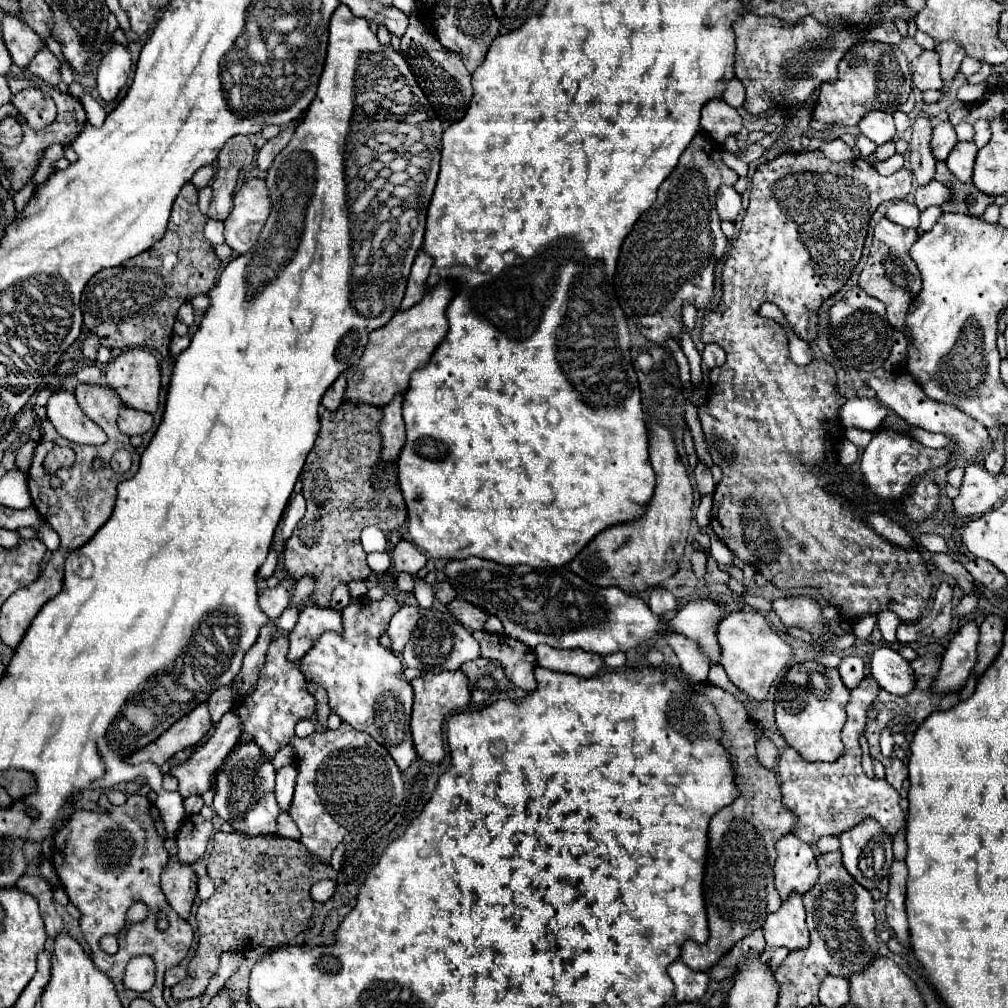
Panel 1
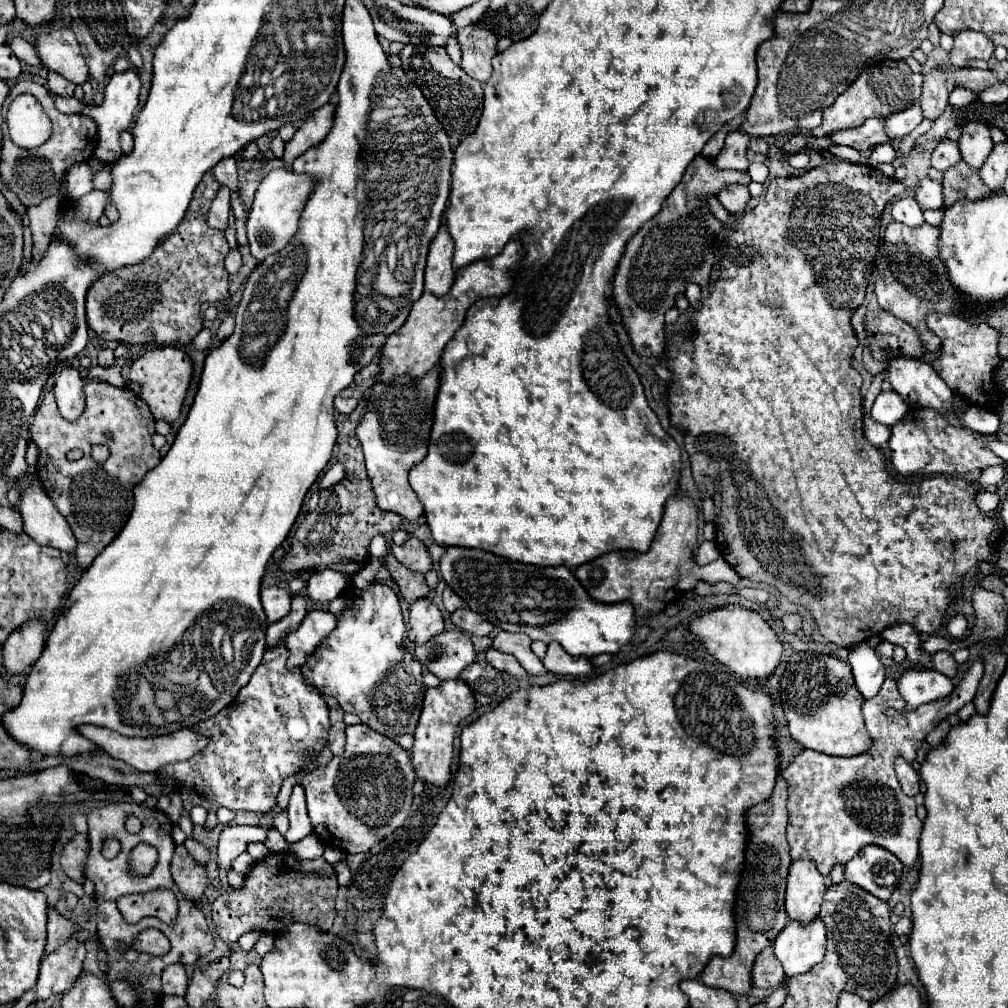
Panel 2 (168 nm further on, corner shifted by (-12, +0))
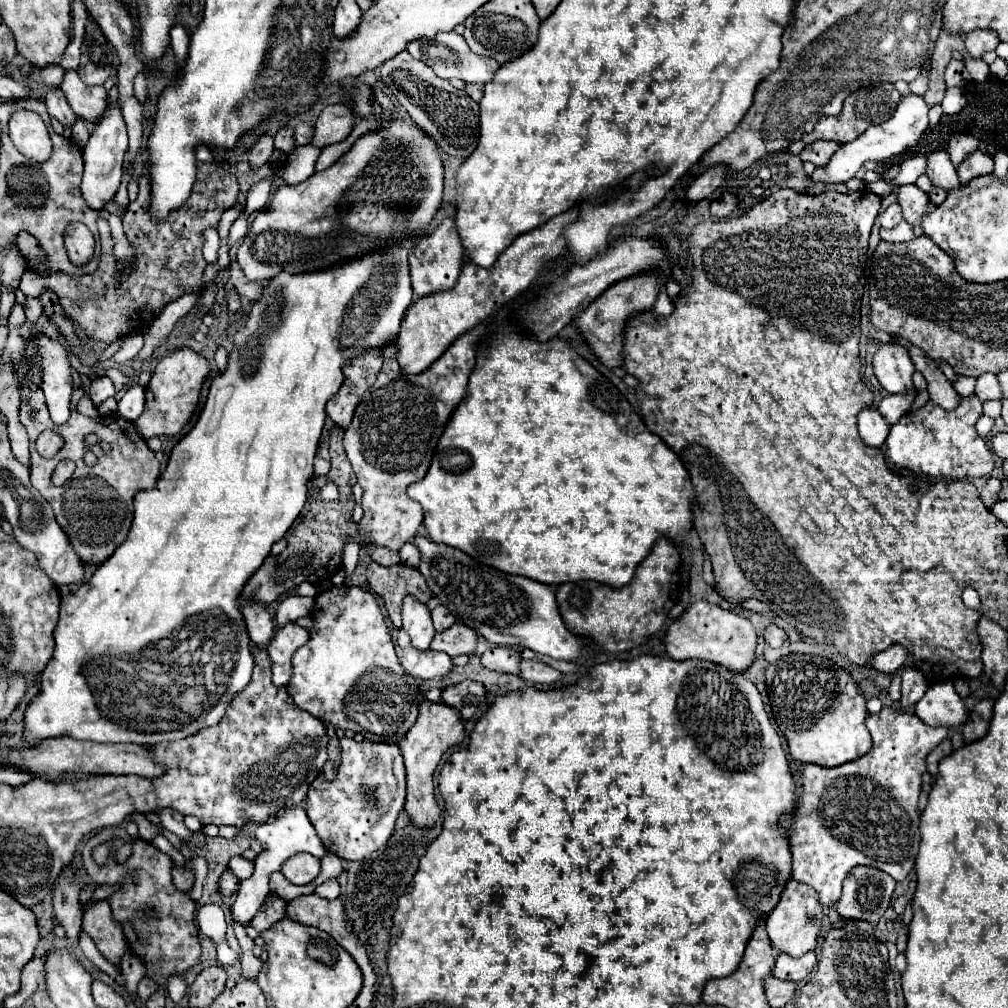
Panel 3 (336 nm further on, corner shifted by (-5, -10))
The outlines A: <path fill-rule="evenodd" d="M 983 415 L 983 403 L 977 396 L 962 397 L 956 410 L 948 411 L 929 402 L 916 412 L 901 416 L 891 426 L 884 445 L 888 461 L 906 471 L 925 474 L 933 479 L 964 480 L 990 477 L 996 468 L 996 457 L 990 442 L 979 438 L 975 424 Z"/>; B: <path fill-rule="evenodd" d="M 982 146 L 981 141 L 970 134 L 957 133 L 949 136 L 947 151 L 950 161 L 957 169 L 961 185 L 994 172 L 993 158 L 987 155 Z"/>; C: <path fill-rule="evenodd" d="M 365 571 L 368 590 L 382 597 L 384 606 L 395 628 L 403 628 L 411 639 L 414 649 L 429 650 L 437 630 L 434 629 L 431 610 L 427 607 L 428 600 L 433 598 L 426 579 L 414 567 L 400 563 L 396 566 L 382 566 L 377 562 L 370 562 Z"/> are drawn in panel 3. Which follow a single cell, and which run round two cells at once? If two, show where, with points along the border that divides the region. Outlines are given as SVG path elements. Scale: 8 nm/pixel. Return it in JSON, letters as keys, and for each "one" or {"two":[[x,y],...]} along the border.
{"A":"one","B":{"two":[[981,148],[976,149],[957,169]]},"C":{"two":[[425,603],[415,597],[407,596],[401,604],[401,626]]}}

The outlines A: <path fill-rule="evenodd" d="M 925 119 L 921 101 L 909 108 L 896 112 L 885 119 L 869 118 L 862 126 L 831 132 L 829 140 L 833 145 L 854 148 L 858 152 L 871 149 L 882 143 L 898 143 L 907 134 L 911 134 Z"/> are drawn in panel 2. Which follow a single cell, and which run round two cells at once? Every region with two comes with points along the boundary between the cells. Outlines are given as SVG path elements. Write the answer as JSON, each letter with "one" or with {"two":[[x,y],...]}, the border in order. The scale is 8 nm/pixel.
{"A":{"two":[[884,119],[883,129],[893,142]]}}

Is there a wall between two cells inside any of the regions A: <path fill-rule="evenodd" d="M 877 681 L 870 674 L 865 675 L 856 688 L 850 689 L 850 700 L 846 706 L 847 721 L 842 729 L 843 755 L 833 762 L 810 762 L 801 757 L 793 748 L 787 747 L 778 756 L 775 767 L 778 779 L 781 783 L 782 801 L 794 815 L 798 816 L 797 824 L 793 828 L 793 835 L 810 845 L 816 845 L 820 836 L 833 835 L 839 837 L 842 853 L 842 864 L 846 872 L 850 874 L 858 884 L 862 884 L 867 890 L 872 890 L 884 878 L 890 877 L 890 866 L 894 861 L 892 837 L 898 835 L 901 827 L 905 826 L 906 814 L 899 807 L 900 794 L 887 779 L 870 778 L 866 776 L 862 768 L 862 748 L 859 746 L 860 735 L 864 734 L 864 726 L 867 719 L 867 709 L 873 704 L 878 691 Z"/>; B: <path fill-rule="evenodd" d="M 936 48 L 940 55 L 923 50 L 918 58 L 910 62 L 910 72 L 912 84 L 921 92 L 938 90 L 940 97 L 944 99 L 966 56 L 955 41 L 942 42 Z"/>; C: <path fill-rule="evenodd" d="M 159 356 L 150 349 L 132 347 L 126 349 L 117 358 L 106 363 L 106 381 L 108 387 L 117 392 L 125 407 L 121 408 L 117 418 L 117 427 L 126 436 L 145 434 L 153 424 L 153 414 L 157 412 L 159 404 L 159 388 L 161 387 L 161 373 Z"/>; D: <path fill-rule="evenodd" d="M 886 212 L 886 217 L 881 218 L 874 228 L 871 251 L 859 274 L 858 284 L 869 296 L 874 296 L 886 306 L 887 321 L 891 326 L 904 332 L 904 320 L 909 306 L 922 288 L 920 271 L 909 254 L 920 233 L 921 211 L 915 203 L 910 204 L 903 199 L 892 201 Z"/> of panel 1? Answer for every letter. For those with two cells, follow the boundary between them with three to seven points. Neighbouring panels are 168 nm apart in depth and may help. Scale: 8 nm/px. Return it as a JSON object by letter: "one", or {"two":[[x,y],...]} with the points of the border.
{"A":{"two":[[839,837],[844,831],[864,818],[873,818],[891,837]]},"B":{"two":[[939,55],[939,75],[942,85],[937,89]]},"C":{"two":[[125,406],[128,405],[135,409],[141,409],[152,415]]},"D":{"two":[[886,218],[898,225],[917,229]]}}

